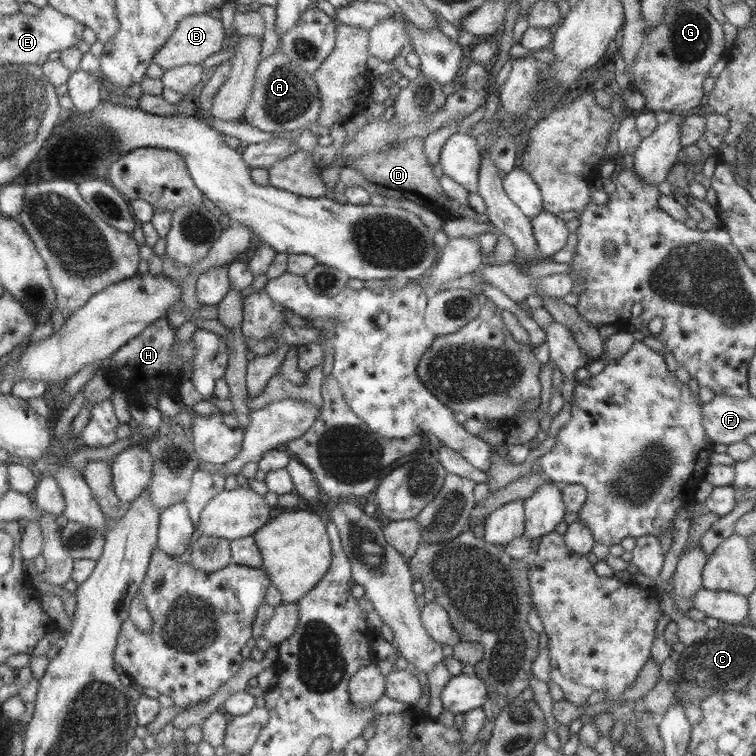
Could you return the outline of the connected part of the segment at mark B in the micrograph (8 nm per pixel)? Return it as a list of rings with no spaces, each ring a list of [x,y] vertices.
[[[209,13],[194,14],[183,17],[157,50],[152,62],[163,70],[169,70],[182,65],[200,65],[203,60],[211,57],[225,44],[226,31],[221,27],[221,19],[213,18]]]

